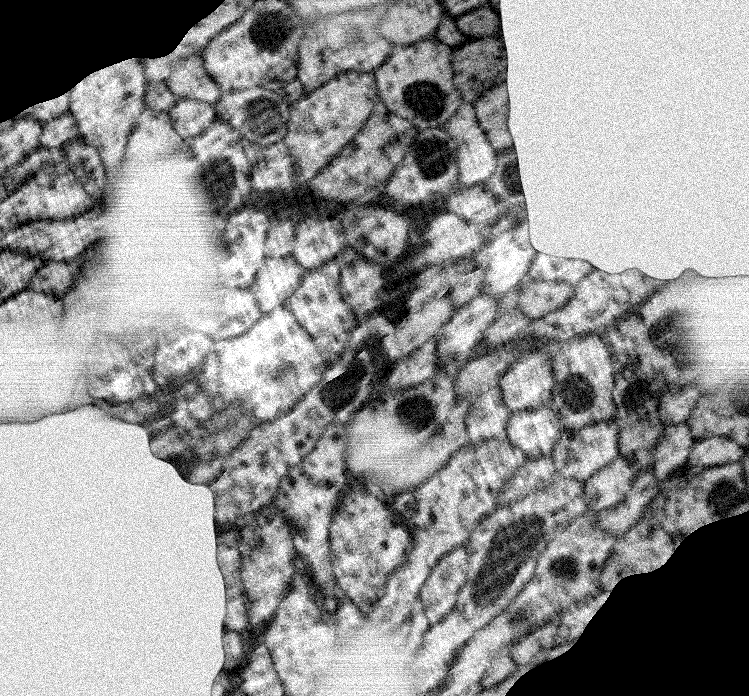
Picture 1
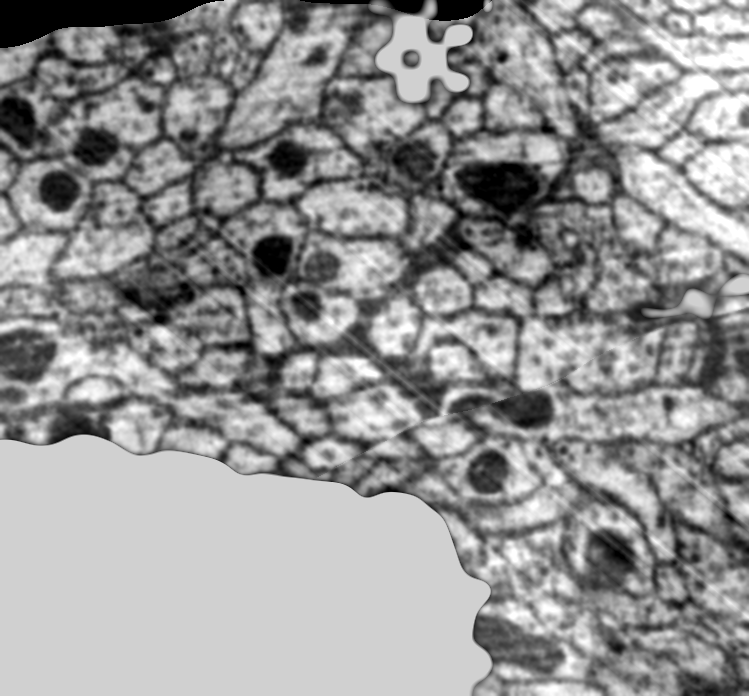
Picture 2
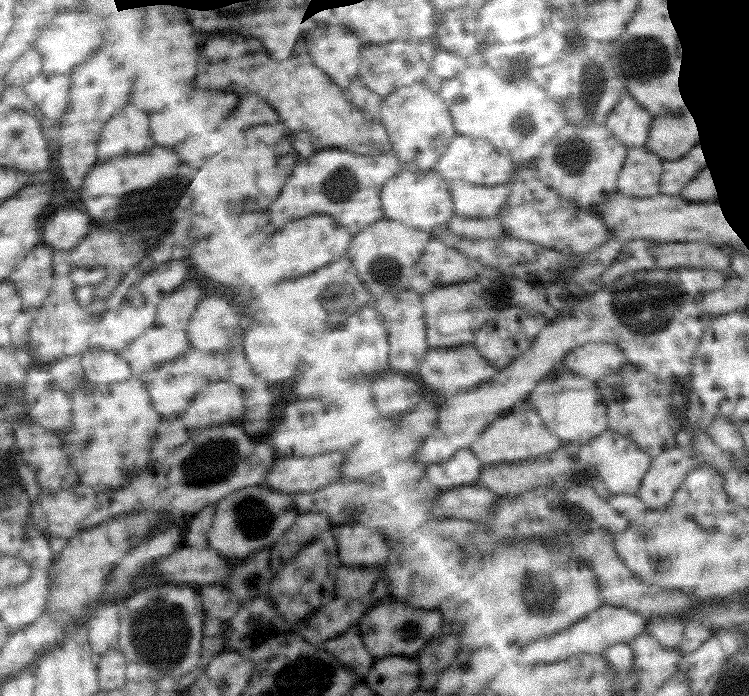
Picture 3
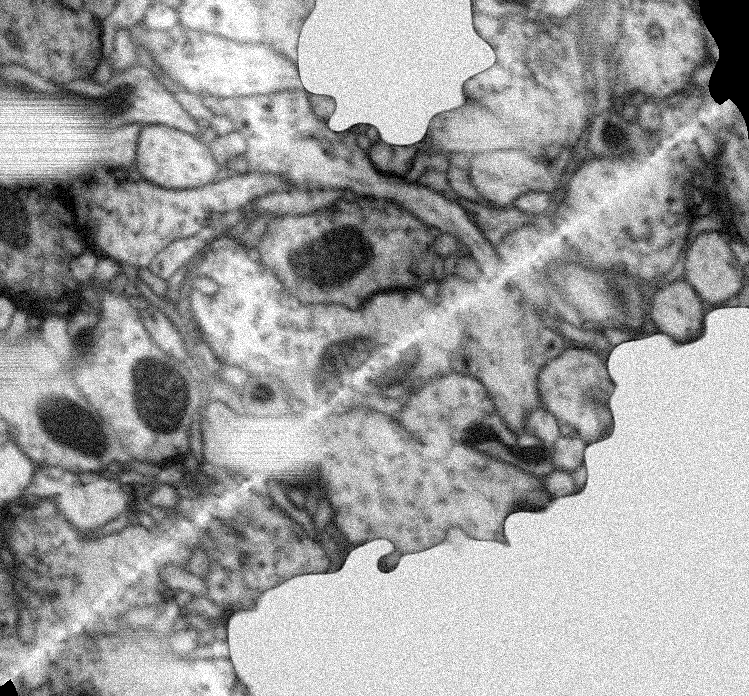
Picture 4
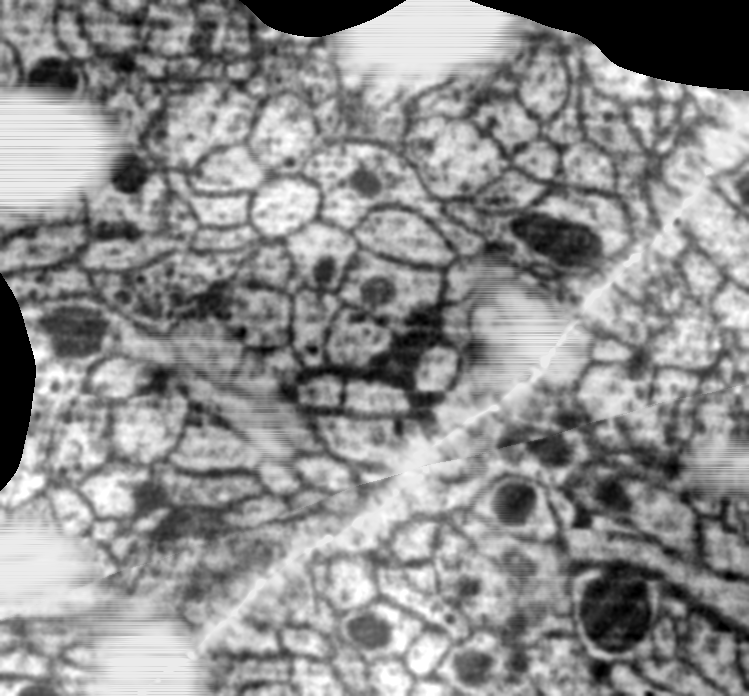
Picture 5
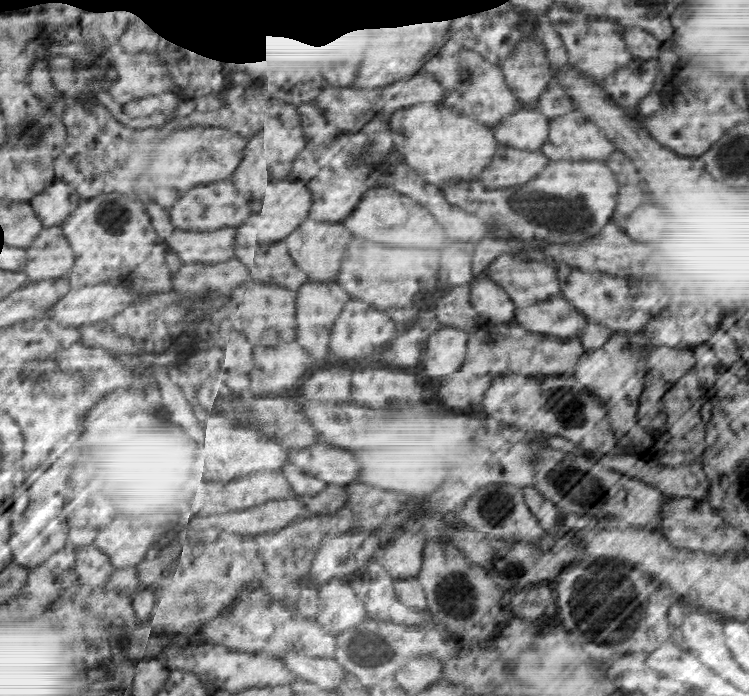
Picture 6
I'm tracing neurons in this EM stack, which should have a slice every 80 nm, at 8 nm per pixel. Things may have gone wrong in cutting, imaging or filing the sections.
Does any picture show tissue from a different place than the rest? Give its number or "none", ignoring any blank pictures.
4

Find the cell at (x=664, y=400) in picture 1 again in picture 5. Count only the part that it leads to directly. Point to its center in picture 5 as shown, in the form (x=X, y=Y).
(x=297, y=641)

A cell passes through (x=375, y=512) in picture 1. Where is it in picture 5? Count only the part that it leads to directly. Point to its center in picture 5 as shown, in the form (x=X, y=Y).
(x=615, y=618)

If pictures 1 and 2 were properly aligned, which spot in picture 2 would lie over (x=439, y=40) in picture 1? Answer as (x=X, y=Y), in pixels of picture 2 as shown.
(x=226, y=217)

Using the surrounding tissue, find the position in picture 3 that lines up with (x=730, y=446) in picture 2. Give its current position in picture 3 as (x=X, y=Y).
(x=15, y=555)

